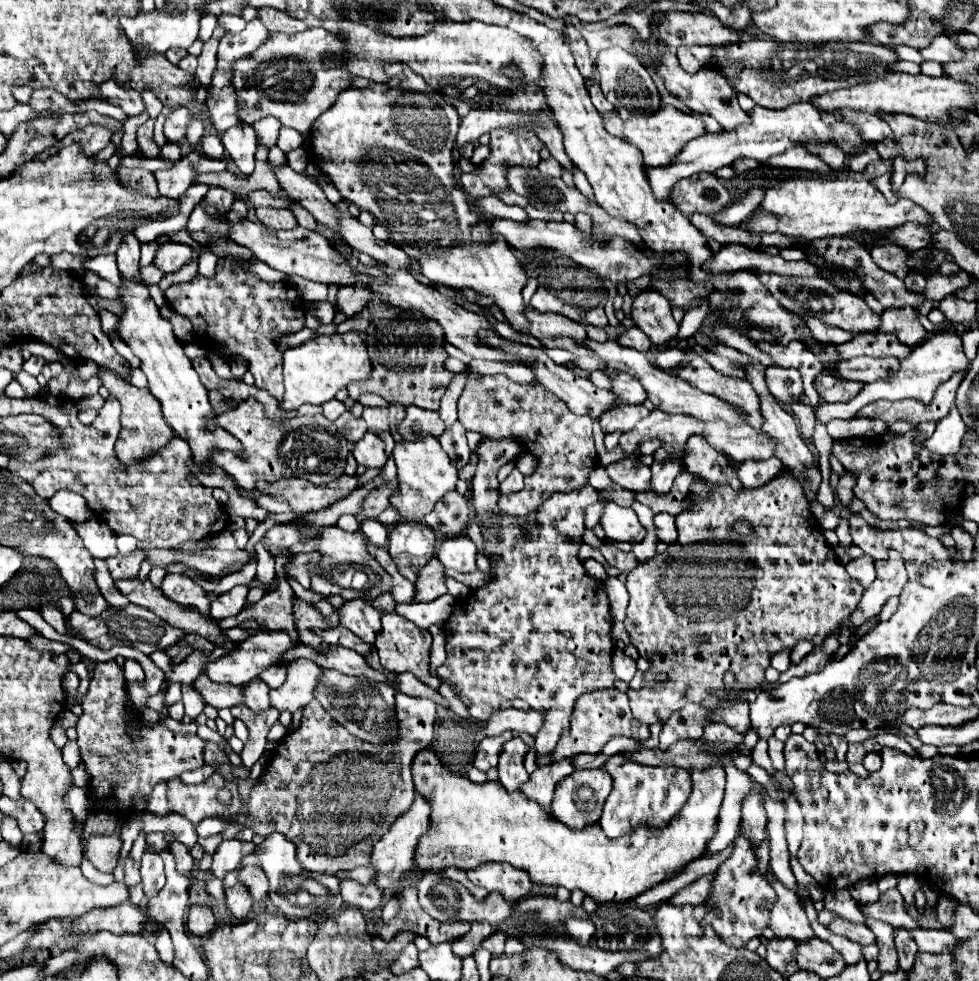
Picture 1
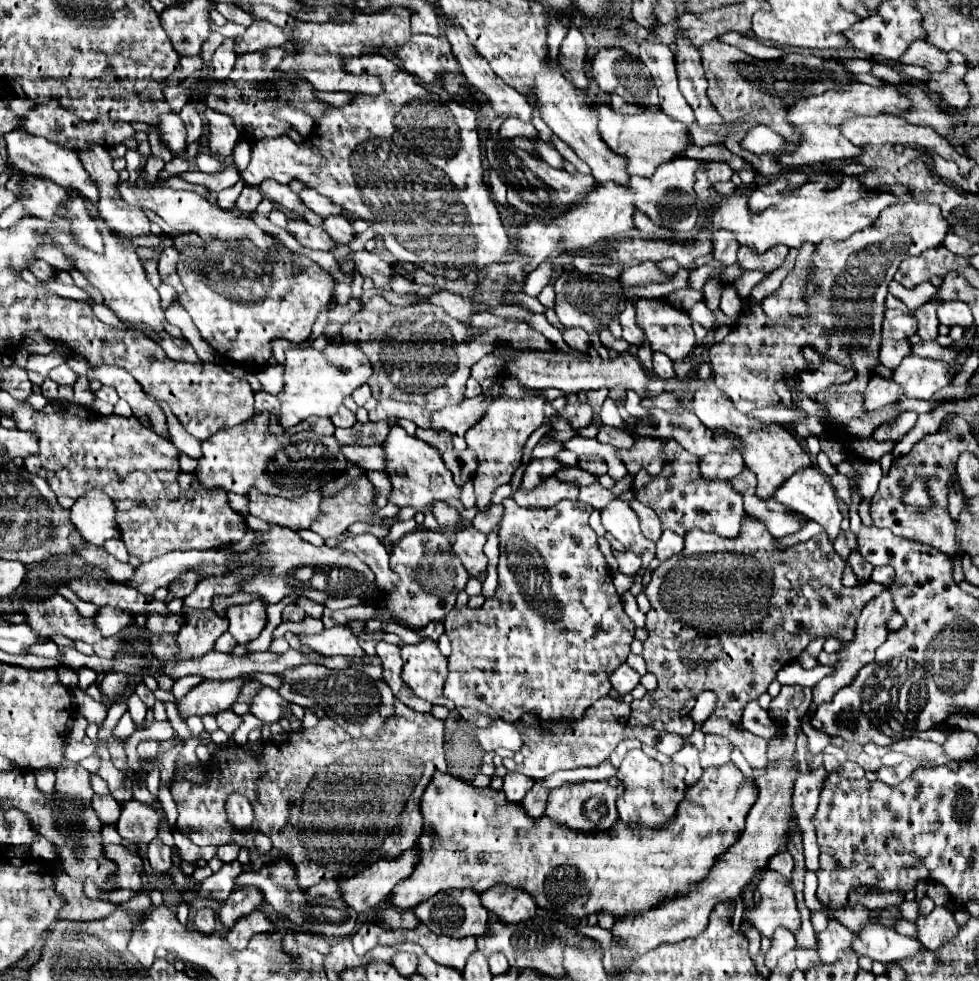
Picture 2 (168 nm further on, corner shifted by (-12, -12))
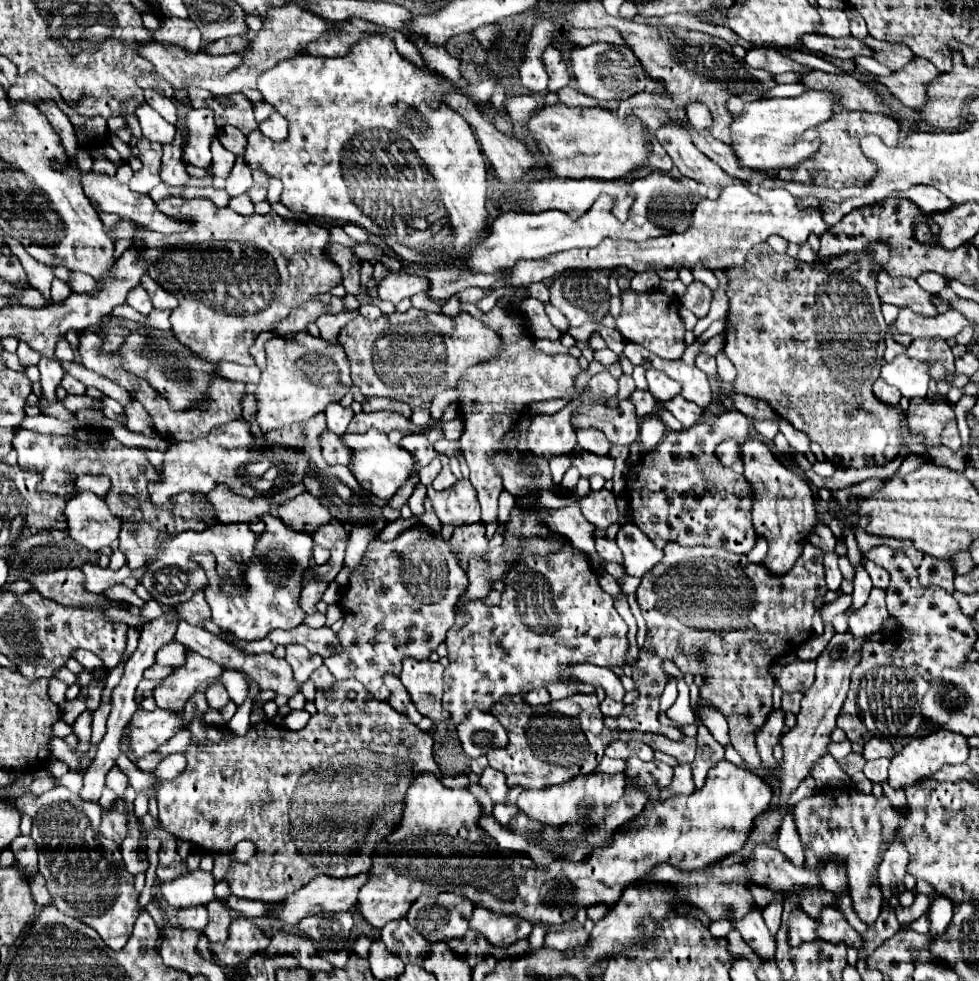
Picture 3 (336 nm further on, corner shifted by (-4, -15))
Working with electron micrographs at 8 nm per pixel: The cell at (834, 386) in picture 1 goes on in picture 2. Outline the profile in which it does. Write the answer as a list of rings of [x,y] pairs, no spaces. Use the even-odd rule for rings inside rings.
[[[874,378],[868,384],[868,398],[864,398],[864,408],[866,410],[878,410],[886,404],[896,402],[904,390],[894,384],[894,380],[884,380],[884,378]]]

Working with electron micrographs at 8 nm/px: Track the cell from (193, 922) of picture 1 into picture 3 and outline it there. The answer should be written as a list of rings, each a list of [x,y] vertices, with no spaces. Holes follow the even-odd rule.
[[[190,907],[190,909],[178,909],[176,923],[182,929],[194,929],[202,931],[208,923],[208,911],[206,907]]]

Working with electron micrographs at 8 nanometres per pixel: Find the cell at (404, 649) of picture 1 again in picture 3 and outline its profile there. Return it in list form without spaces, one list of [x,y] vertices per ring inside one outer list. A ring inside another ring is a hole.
[[[406,659],[402,665],[402,683],[408,689],[416,709],[422,717],[432,721],[444,721],[450,715],[442,709],[442,673],[444,667],[432,661]]]

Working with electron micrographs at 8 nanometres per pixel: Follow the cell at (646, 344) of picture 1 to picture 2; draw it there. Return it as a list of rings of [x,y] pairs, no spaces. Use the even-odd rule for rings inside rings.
[[[654,352],[652,354],[652,370],[656,372],[656,376],[662,376],[662,378],[670,378],[674,376],[674,364],[668,356],[664,356],[662,352]]]

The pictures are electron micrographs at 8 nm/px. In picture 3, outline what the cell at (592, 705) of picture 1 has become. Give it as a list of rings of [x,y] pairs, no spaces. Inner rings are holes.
[[[574,695],[564,701],[532,707],[524,703],[524,699],[500,699],[500,703],[492,707],[492,713],[508,731],[508,745],[490,751],[486,757],[490,767],[506,775],[508,787],[520,785],[522,789],[544,789],[596,771],[606,745],[613,741],[611,730],[604,725],[598,697]]]

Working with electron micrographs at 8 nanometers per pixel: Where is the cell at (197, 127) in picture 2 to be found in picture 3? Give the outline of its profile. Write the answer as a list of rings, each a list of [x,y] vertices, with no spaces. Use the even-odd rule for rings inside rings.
[[[178,131],[176,139],[172,141],[172,145],[164,145],[164,155],[162,155],[162,167],[160,167],[160,179],[170,185],[170,187],[184,187],[190,181],[190,175],[184,167],[184,163],[180,161],[182,157],[182,147],[184,147],[184,137]]]

